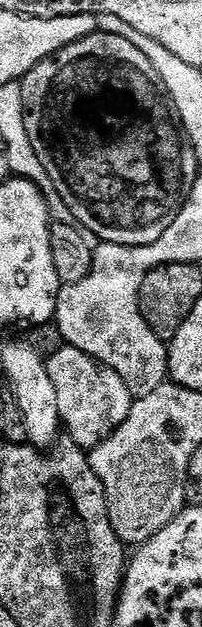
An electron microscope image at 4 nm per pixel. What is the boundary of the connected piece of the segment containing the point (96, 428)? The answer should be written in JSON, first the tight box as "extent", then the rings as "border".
{"extent":[46,344,133,452],"border":[[[66,344],[60,345],[60,347],[52,358],[46,359],[49,380],[53,380],[53,389],[57,395],[59,421],[66,437],[72,438],[81,449],[90,452],[123,423],[125,416],[129,416],[133,399],[129,388],[125,388],[125,380],[121,380],[121,376],[117,376],[117,372],[113,372],[107,366],[102,366],[100,362],[94,362],[88,354],[77,348]]]}

